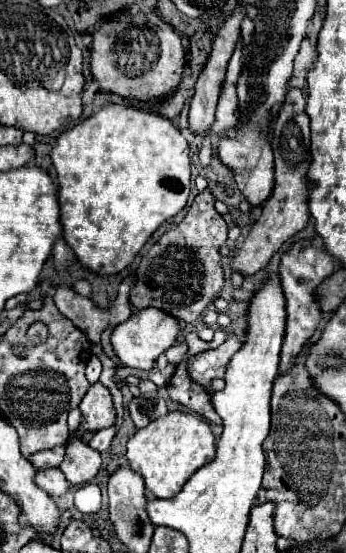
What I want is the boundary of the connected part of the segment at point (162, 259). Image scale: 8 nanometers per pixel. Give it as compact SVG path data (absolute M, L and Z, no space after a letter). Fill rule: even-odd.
M204 189L194 197L182 223L178 223L176 229L166 231L150 251L142 255L134 271L136 285L130 291L130 305L136 309L156 307L184 323L196 321L224 285L218 249L226 243L226 233L228 225L214 209L212 193L210 189Z

